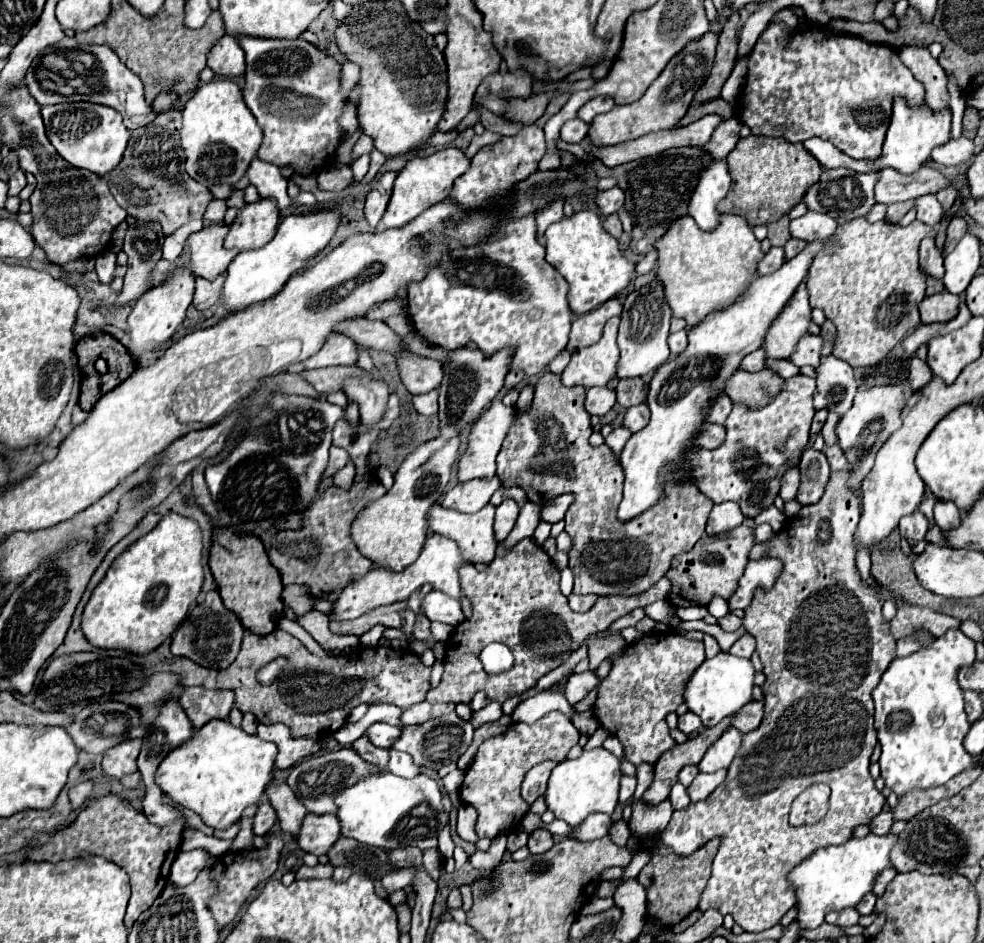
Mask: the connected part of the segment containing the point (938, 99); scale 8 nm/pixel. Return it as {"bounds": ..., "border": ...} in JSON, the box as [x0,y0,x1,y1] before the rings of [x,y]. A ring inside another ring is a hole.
{"bounds":[900,46,950,112],"border":[[[904,46],[900,48],[900,60],[912,70],[914,78],[920,80],[926,88],[926,106],[934,112],[940,112],[950,106],[950,92],[948,92],[948,76],[946,70],[938,64],[936,58],[930,56],[926,48]]]}

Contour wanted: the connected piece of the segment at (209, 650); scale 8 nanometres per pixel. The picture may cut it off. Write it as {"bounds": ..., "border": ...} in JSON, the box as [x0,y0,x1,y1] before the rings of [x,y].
{"bounds":[172,590,244,670],"border":[[[210,590],[210,592],[206,592],[204,602],[198,604],[188,614],[188,618],[178,626],[178,630],[172,638],[172,654],[186,656],[200,666],[222,670],[222,668],[230,666],[230,662],[236,658],[240,644],[242,644],[242,636],[244,636],[244,628],[238,622],[238,618],[230,610],[224,608],[218,590]]]}

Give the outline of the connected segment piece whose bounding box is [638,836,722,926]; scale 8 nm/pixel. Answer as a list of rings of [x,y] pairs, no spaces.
[[[652,836],[648,840],[638,840],[638,848],[650,848],[654,852],[652,862],[646,864],[642,868],[642,872],[638,874],[638,882],[648,892],[648,918],[656,918],[666,926],[674,926],[682,918],[686,918],[692,910],[696,910],[700,894],[710,878],[712,860],[720,848],[720,842],[722,842],[722,838],[714,838],[696,850],[692,856],[680,858],[680,856],[670,854],[668,848],[656,846],[656,836]]]

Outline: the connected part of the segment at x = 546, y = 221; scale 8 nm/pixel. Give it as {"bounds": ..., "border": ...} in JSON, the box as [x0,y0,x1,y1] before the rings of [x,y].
{"bounds":[536,200,564,244],"border":[[[556,200],[554,204],[550,204],[550,208],[544,208],[542,212],[536,214],[536,232],[538,232],[538,242],[544,244],[544,232],[550,224],[560,222],[564,218],[562,214],[562,200]]]}

